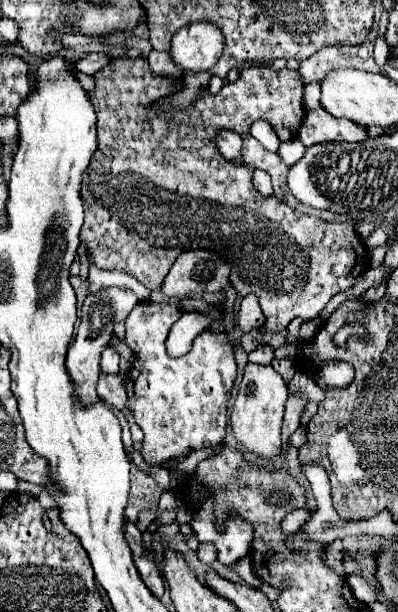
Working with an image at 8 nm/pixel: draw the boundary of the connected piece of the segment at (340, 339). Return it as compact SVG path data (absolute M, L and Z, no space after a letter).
M348 322L343 325L334 335L334 344L336 346L344 346L349 337L356 336L360 340L366 338L366 328L360 322Z

